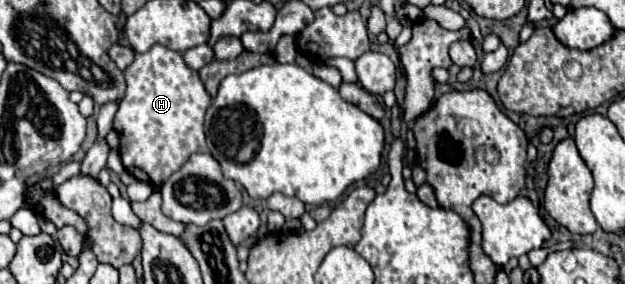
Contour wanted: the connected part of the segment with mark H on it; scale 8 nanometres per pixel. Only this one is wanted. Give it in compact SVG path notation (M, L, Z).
M163 45L153 55L135 53L135 61L125 69L127 93L119 103L113 127L119 135L119 155L125 169L139 181L167 181L193 153L205 153L203 117L211 105L197 71L191 71L181 53Z

